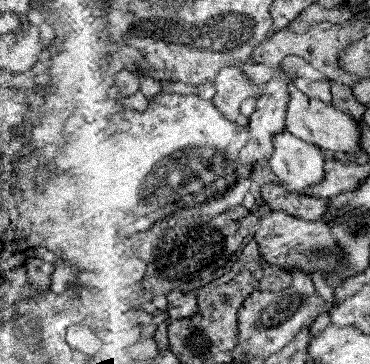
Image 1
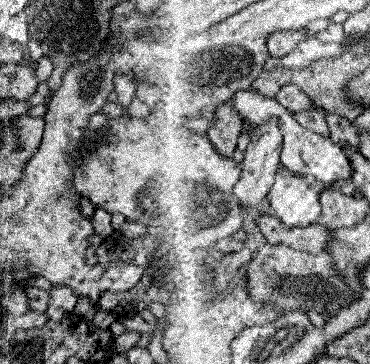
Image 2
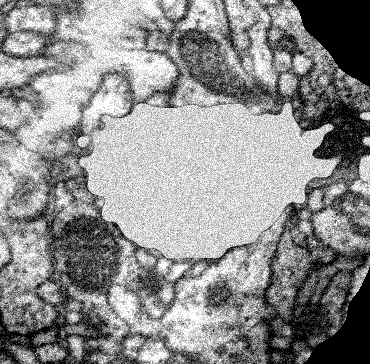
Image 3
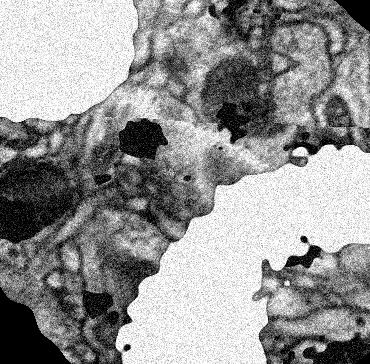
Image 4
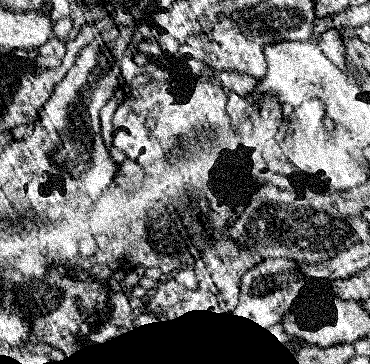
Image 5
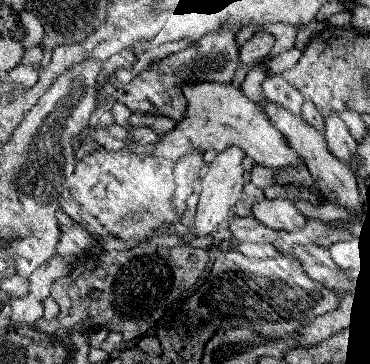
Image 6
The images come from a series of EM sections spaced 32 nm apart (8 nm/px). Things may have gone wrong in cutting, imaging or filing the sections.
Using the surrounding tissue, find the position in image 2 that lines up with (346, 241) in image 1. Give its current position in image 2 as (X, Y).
(341, 274)

